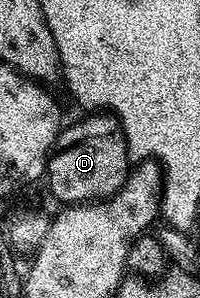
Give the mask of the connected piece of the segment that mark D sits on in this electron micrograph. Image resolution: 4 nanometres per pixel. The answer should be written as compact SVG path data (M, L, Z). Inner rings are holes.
M97 110L92 114L85 114L82 120L73 125L62 127L57 134L56 145L45 167L44 183L49 183L49 192L65 206L83 204L86 202L101 202L113 195L127 179L125 160L130 159L129 147L117 117L104 111Z

